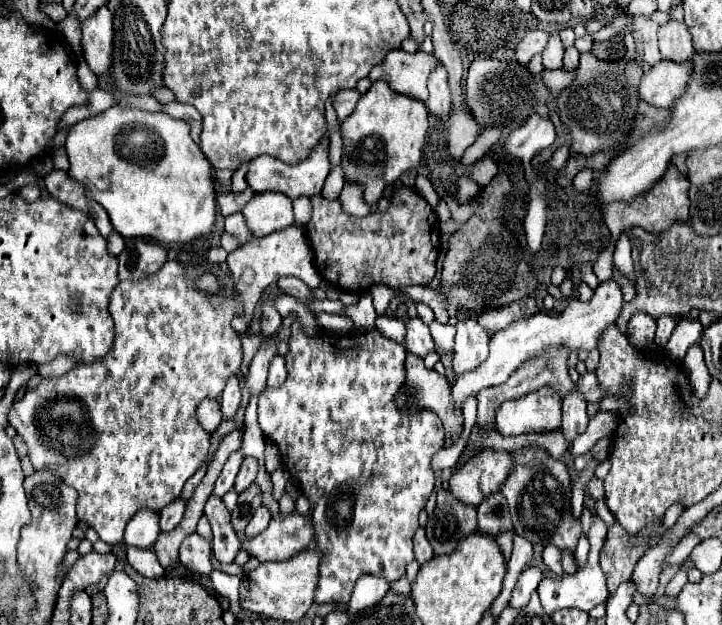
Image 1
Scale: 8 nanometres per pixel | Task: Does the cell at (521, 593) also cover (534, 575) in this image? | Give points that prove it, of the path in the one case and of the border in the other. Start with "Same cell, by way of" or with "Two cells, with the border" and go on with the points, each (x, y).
Same cell, by way of (526, 585)

